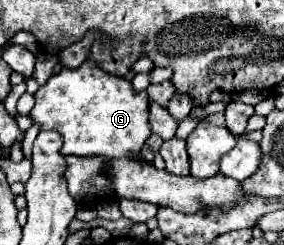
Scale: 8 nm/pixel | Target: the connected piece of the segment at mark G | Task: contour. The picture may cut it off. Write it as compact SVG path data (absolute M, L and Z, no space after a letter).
M90 60L82 62L78 68L68 70L62 68L62 72L54 74L44 86L38 88L38 92L34 94L36 104L30 110L30 120L40 124L40 130L56 130L64 144L60 148L60 152L64 156L72 154L72 156L106 156L106 158L122 158L122 156L138 156L144 142L148 140L150 126L146 122L146 106L148 106L148 96L146 92L132 92L132 84L124 78L116 78L110 76L102 70L98 70L98 66Z

